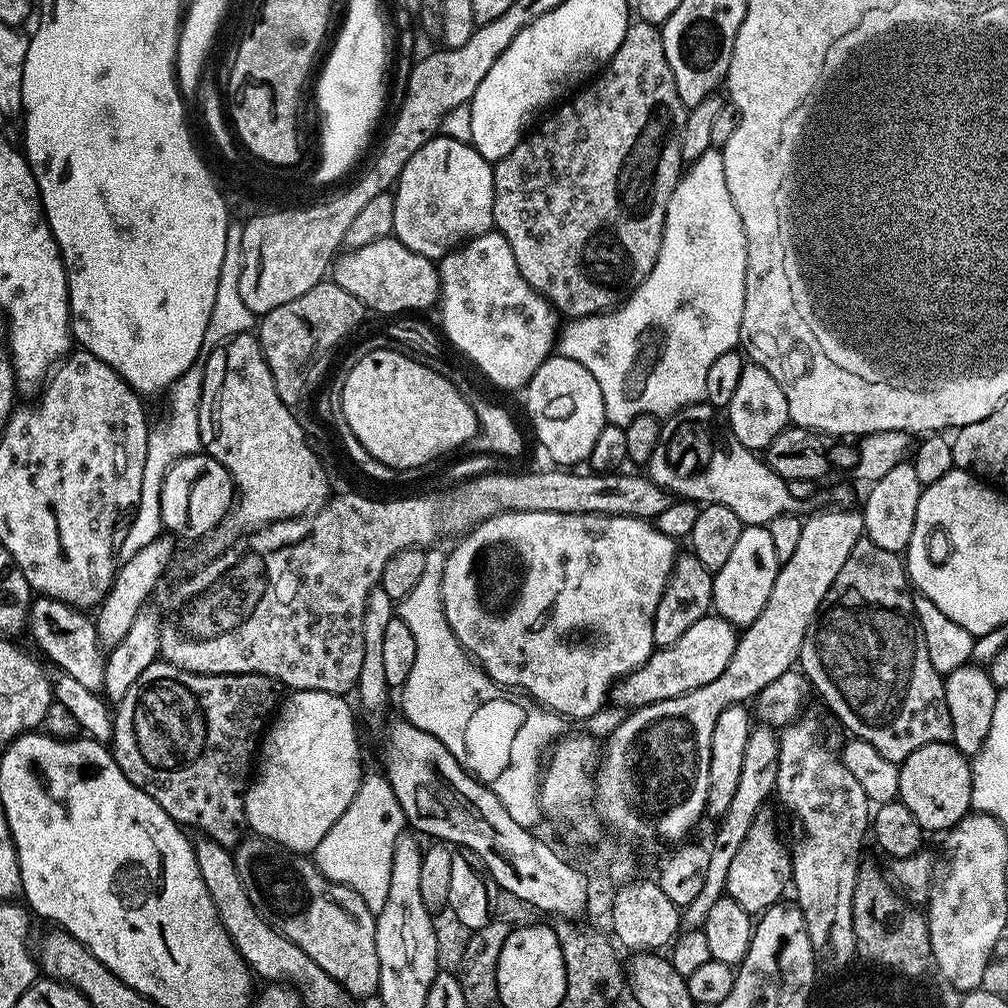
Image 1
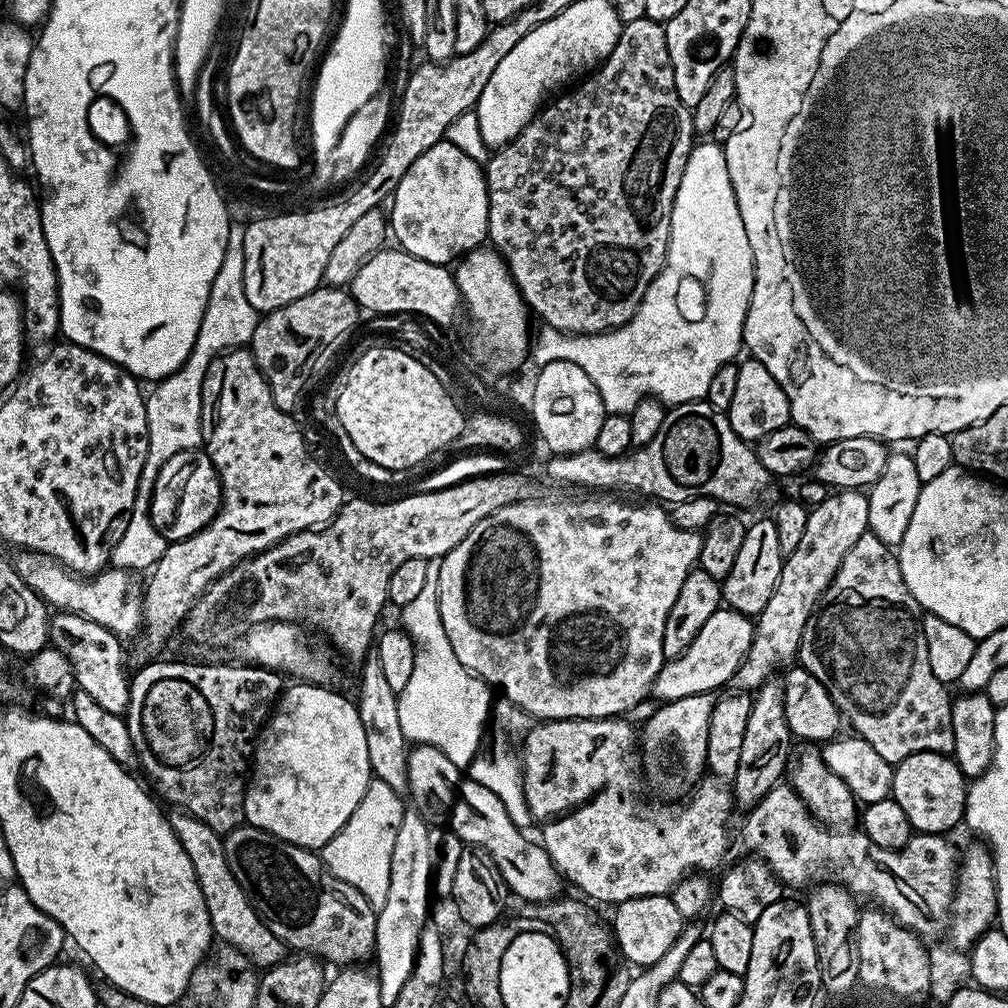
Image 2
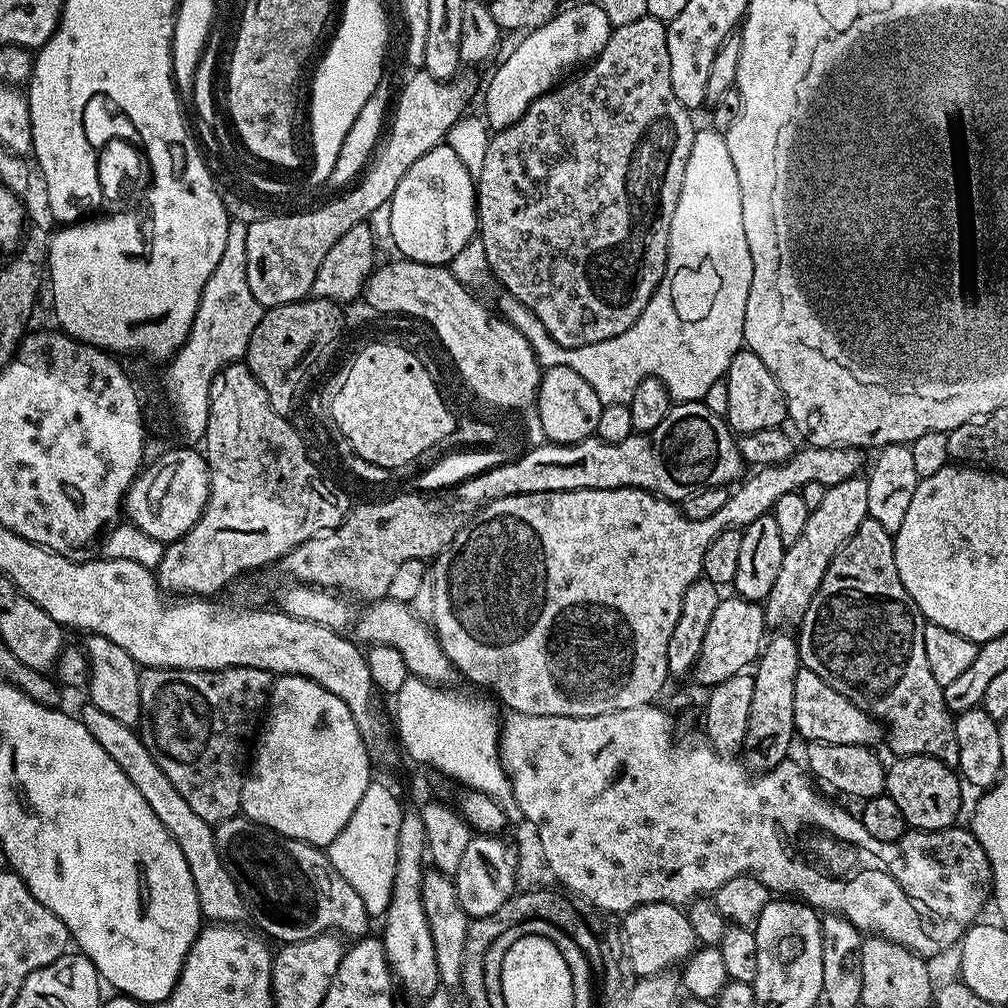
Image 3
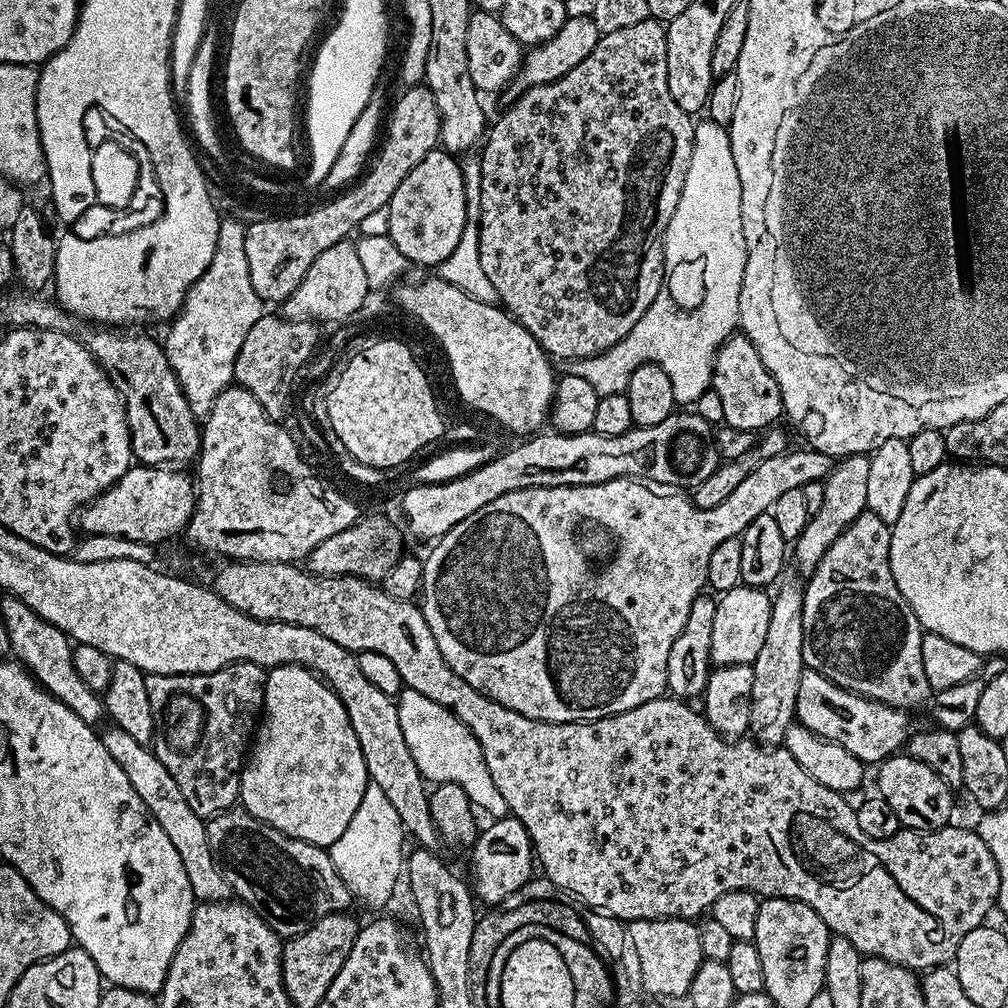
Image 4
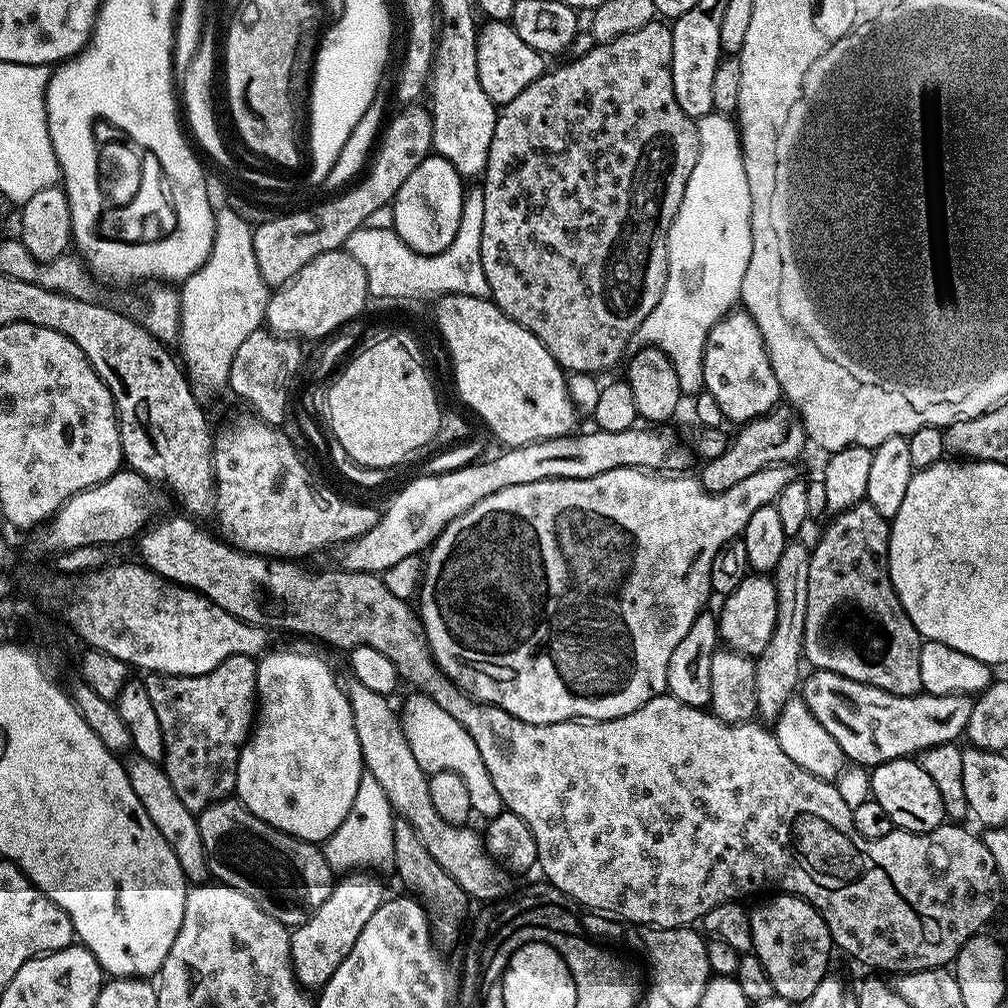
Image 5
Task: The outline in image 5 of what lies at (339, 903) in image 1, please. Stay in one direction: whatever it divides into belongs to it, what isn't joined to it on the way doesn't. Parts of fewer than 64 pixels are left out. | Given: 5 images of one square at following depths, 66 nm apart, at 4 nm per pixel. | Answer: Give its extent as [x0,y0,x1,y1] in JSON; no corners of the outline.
[196,799,334,930]

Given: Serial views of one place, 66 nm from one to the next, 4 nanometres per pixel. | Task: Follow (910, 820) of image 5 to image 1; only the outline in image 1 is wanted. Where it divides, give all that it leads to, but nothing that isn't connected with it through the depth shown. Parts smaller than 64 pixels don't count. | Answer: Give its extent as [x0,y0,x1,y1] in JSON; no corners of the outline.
[900,744,972,833]

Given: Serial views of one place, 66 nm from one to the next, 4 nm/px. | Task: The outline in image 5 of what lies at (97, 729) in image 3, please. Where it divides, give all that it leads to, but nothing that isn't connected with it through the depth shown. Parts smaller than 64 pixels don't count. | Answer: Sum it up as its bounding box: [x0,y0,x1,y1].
[126,755,210,885]

